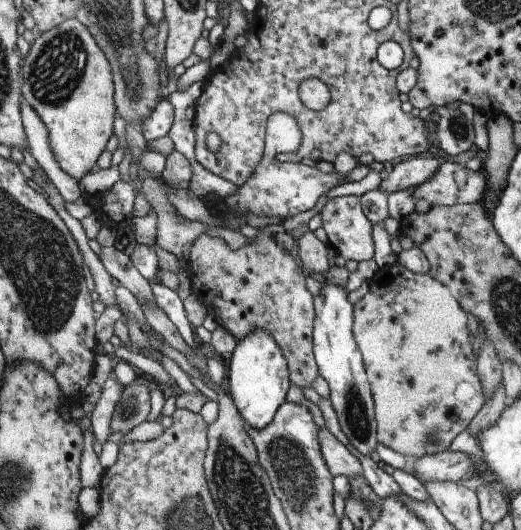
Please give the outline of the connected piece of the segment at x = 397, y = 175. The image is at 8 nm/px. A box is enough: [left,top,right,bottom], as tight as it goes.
[378,156,442,195]

